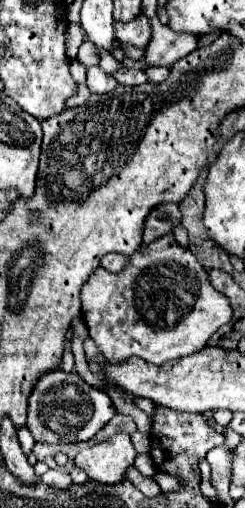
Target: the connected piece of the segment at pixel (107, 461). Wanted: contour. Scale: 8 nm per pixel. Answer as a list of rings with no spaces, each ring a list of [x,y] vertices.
[[[128,434],[110,436],[106,442],[79,452],[74,463],[83,469],[92,482],[118,484],[126,478],[126,470],[134,464],[134,448]]]

